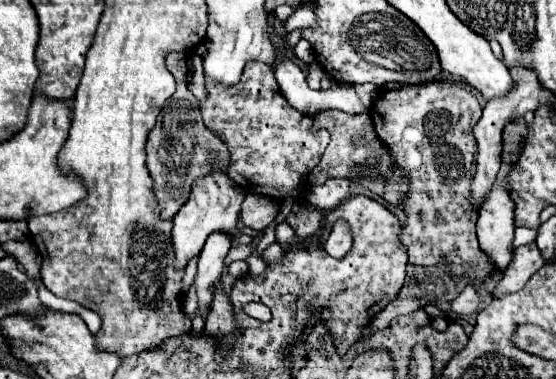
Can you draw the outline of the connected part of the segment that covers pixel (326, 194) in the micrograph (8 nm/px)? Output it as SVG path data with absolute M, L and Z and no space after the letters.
M332 178L326 180L326 184L316 186L316 190L310 192L310 202L318 204L320 208L332 210L338 204L342 204L346 198L350 198L350 178Z

